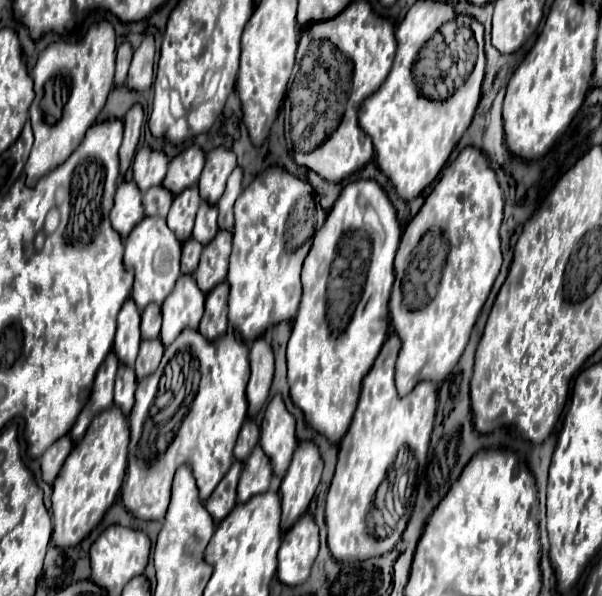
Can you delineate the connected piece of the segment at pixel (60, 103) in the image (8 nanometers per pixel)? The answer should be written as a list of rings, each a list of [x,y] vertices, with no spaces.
[[[108,21],[92,25],[78,45],[58,41],[48,45],[38,57],[32,71],[36,97],[30,107],[34,147],[24,167],[28,187],[34,187],[40,177],[64,163],[82,143],[86,131],[96,123],[96,117],[104,109],[106,97],[114,85],[114,61],[116,35]]]

